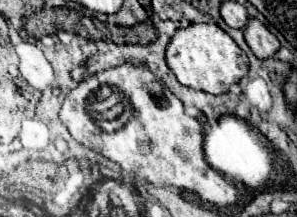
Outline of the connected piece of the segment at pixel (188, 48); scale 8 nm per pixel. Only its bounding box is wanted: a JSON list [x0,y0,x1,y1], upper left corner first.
[166,23,250,95]

